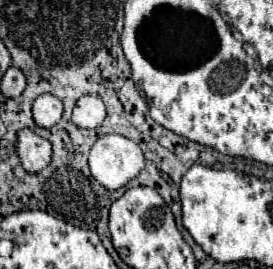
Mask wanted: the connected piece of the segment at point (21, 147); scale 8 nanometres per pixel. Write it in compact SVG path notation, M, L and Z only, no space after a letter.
M24 127L18 131L18 141L16 141L16 153L22 161L22 167L28 173L38 173L50 163L52 157L52 145L48 139L36 135L32 129Z

